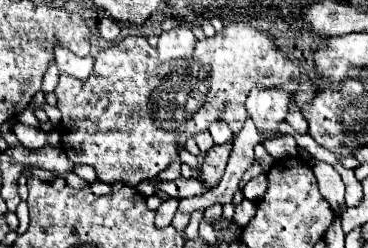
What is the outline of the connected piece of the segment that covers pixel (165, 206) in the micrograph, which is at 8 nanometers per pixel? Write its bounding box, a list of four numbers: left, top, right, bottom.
[154,198,178,228]

